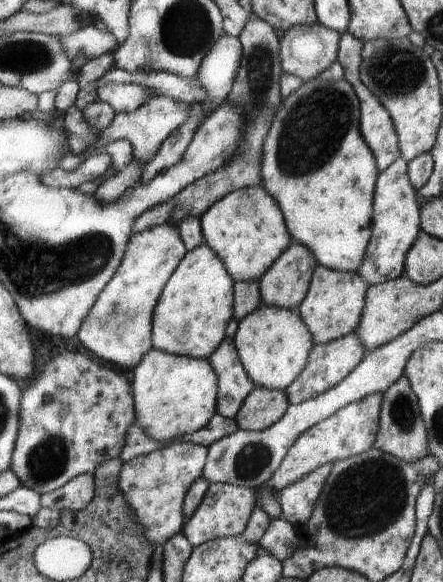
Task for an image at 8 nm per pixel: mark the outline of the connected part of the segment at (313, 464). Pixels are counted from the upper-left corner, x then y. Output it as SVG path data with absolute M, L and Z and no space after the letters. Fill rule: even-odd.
M375 393L365 397L362 401L343 407L330 419L317 423L315 427L309 429L309 431L297 439L297 442L293 445L287 457L285 457L285 461L275 471L273 479L265 487L272 489L279 500L279 493L285 487L289 487L291 483L307 477L307 475L310 475L319 467L323 467L327 463L335 464L337 461L349 459L353 455L360 455L365 451L370 451L374 448L378 439L382 402L383 394Z

